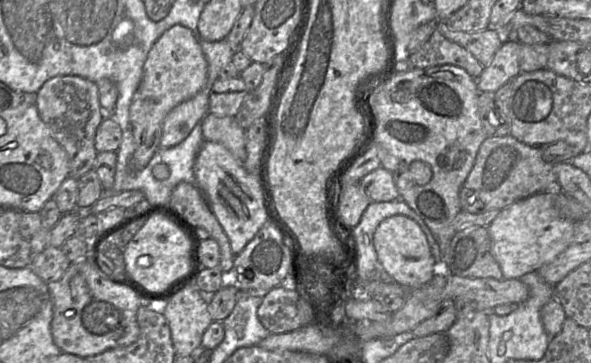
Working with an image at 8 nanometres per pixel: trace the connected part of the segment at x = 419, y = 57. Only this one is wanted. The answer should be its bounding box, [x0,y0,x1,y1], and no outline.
[408,29,484,78]

